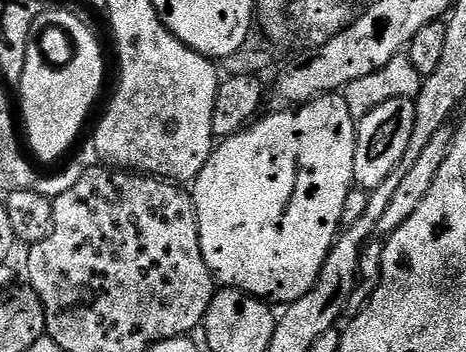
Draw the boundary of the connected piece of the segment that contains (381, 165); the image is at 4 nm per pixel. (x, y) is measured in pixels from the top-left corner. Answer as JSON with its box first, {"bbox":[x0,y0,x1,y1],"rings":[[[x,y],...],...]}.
{"bbox":[355,98,415,192],"rings":[[[410,98],[389,100],[364,118],[358,119],[355,135],[355,169],[356,187],[368,192],[378,188],[388,176],[398,169],[405,152],[409,148],[409,140],[413,140],[415,124],[415,103]]]}

